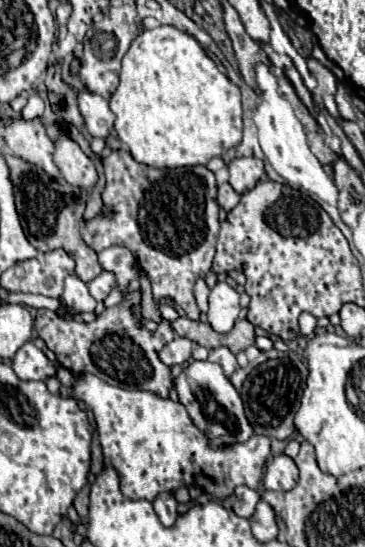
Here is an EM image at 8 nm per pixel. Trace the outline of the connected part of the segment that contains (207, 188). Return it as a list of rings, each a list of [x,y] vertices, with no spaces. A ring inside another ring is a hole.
[[[116,150],[110,156],[102,158],[104,174],[106,174],[106,188],[102,194],[102,200],[112,210],[106,218],[92,218],[82,228],[84,242],[94,250],[102,252],[110,246],[124,246],[128,248],[136,260],[140,270],[150,278],[154,300],[160,298],[172,298],[190,320],[198,320],[200,312],[196,308],[192,286],[196,278],[204,278],[214,260],[216,252],[216,238],[218,238],[218,212],[220,206],[216,202],[216,182],[214,174],[206,166],[194,166],[194,168],[174,168],[174,170],[156,170],[150,166],[144,166],[136,162],[126,150]]]

